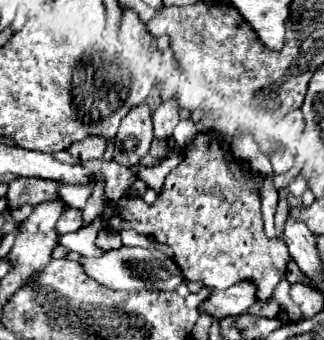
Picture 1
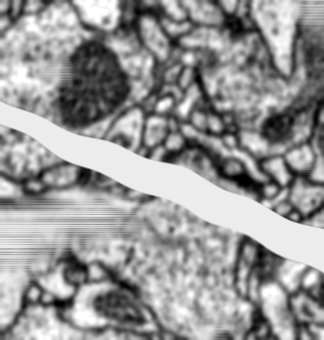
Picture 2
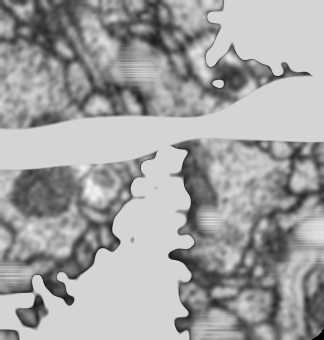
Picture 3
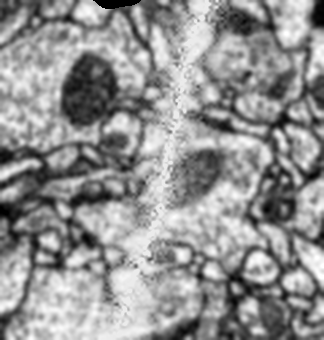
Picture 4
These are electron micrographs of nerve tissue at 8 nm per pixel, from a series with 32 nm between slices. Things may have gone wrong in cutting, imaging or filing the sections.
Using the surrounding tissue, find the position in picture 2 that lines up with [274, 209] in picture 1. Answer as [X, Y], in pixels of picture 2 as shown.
[250, 264]

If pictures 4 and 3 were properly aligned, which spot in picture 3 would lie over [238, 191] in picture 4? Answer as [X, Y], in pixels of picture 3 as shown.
[237, 229]

